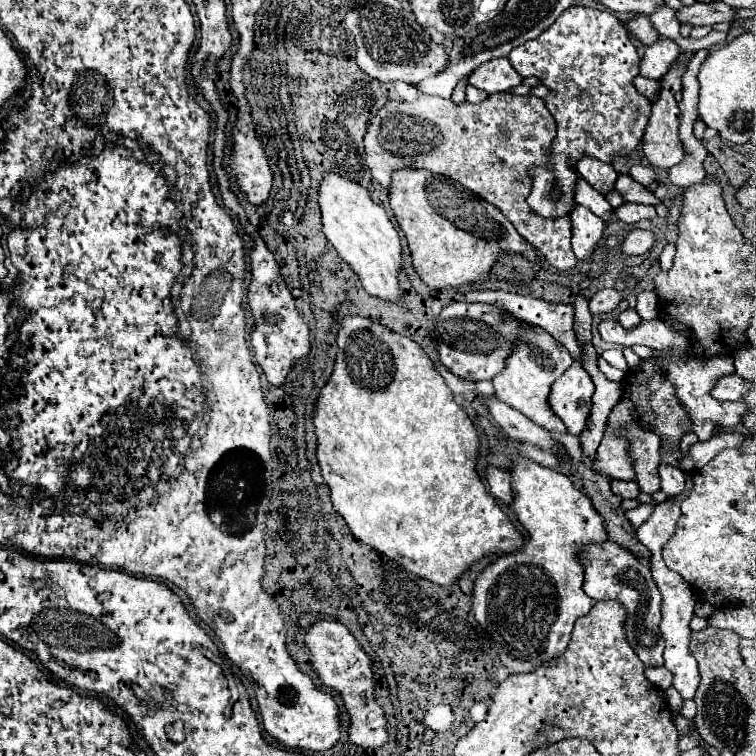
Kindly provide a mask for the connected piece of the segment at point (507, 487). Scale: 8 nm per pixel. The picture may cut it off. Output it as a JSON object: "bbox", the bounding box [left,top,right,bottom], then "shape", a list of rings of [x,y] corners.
{"bbox":[486,467,516,503],"shape":[[[488,467],[486,479],[488,479],[488,485],[490,485],[490,493],[496,499],[504,499],[504,501],[512,503],[516,493],[512,491],[512,483],[510,483],[510,473],[508,471],[496,469],[496,467]]]}

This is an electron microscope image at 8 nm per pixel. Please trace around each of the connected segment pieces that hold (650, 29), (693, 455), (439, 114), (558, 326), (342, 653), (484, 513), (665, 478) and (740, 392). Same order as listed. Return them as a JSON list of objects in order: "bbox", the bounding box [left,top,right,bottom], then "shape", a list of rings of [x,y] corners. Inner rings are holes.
[{"bbox":[626,13,660,47],"shape":[[[638,13],[632,19],[628,19],[626,25],[628,25],[628,33],[632,37],[636,37],[644,47],[654,45],[660,39],[660,33],[654,29],[654,25],[650,21],[650,15],[640,15]]]},{"bbox":[680,433,752,471],"shape":[[[726,433],[726,435],[714,435],[710,441],[706,443],[696,443],[690,447],[688,455],[682,459],[680,469],[682,471],[694,471],[704,467],[712,457],[716,457],[720,451],[724,451],[726,447],[734,447],[744,443],[744,439],[750,439],[752,435],[742,435],[742,433]]]},{"bbox":[364,89,576,271],"shape":[[[394,89],[392,101],[372,119],[364,145],[366,165],[384,189],[389,190],[394,171],[404,167],[428,169],[438,175],[442,173],[502,209],[516,231],[524,235],[524,239],[532,243],[552,267],[568,271],[576,267],[576,255],[570,245],[570,215],[544,219],[526,203],[532,191],[532,175],[528,175],[528,167],[546,167],[546,163],[550,163],[548,155],[552,139],[556,139],[556,121],[544,107],[544,101],[536,95],[500,91],[490,93],[478,105],[468,101],[458,105],[452,99],[424,95],[416,89]]]},{"bbox":[454,291,584,361],"shape":[[[470,291],[466,295],[454,295],[456,301],[468,301],[468,303],[474,303],[474,301],[490,301],[490,303],[502,303],[506,305],[512,313],[520,315],[520,319],[528,319],[530,323],[536,323],[540,325],[544,331],[548,331],[556,341],[562,341],[564,347],[570,351],[570,355],[580,361],[584,351],[580,347],[580,343],[576,341],[574,337],[574,331],[572,331],[572,323],[574,323],[574,305],[570,303],[552,303],[552,301],[544,301],[544,299],[536,299],[536,297],[522,297],[522,295],[514,295],[514,293],[506,293],[506,291]]]},{"bbox":[306,621,388,749],"shape":[[[318,621],[306,633],[306,647],[310,651],[310,661],[318,671],[324,685],[336,689],[346,705],[346,711],[352,719],[350,725],[350,741],[360,747],[378,749],[388,743],[388,729],[386,729],[386,715],[382,705],[376,703],[374,689],[374,669],[370,655],[360,647],[356,637],[348,631],[346,625],[338,621]]]},{"bbox":[314,315,524,589],"shape":[[[348,315],[342,323],[342,329],[338,333],[338,357],[334,365],[334,373],[330,375],[330,381],[322,389],[316,411],[314,411],[314,425],[316,425],[316,437],[318,437],[318,463],[322,469],[324,481],[330,485],[330,497],[334,509],[346,519],[352,535],[372,547],[374,551],[386,555],[406,571],[410,571],[416,577],[422,577],[426,581],[432,581],[434,585],[448,589],[456,585],[462,575],[482,557],[486,555],[506,555],[512,551],[518,551],[522,547],[524,535],[514,527],[514,523],[506,517],[506,513],[500,509],[500,505],[494,501],[494,497],[488,493],[482,477],[478,475],[478,449],[480,449],[480,437],[472,423],[472,419],[466,415],[466,411],[454,401],[452,391],[448,389],[444,377],[436,371],[432,359],[428,353],[412,339],[398,335],[390,331],[388,327],[380,323],[372,323],[370,319]]]},{"bbox":[660,465,684,497],"shape":[[[660,465],[660,479],[662,479],[662,491],[670,497],[676,497],[684,491],[684,473],[674,467]]]},{"bbox":[712,375,748,401],"shape":[[[726,375],[722,377],[716,387],[712,389],[712,397],[724,399],[724,401],[740,401],[744,397],[744,391],[748,391],[748,383],[740,379],[740,375]]]}]

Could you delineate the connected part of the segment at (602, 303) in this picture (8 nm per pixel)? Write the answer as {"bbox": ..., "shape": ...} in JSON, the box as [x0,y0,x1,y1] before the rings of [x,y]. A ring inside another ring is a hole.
{"bbox":[590,289,622,315],"shape":[[[602,289],[598,291],[592,299],[590,299],[590,313],[596,315],[600,311],[612,311],[620,299],[622,299],[622,291],[616,291],[616,289]]]}

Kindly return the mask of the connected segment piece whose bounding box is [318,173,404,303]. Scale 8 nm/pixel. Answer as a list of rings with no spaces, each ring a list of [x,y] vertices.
[[[338,173],[324,175],[318,203],[322,209],[324,235],[336,247],[340,257],[360,277],[362,287],[370,295],[382,301],[390,303],[402,301],[404,293],[400,291],[400,281],[398,281],[398,273],[402,269],[402,245],[400,245],[400,235],[394,229],[384,207],[374,203],[368,191],[362,189],[358,183]]]

